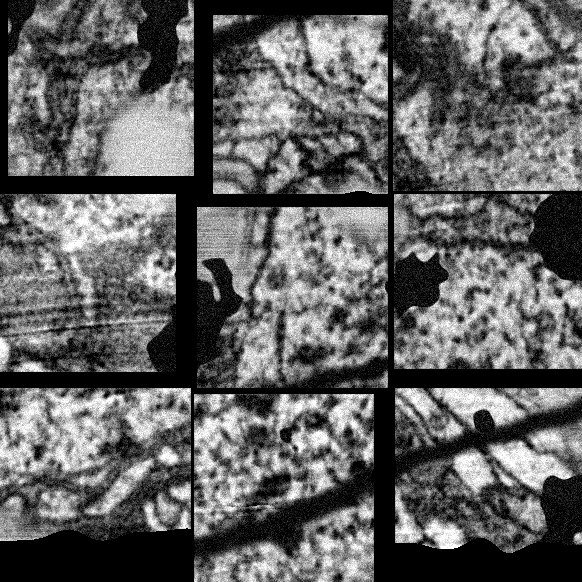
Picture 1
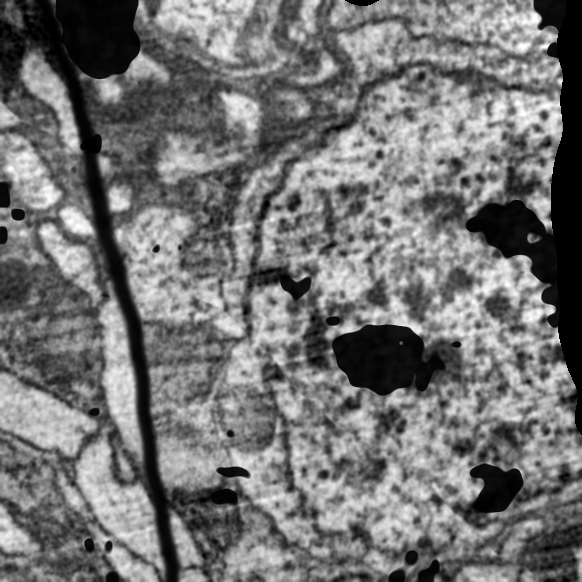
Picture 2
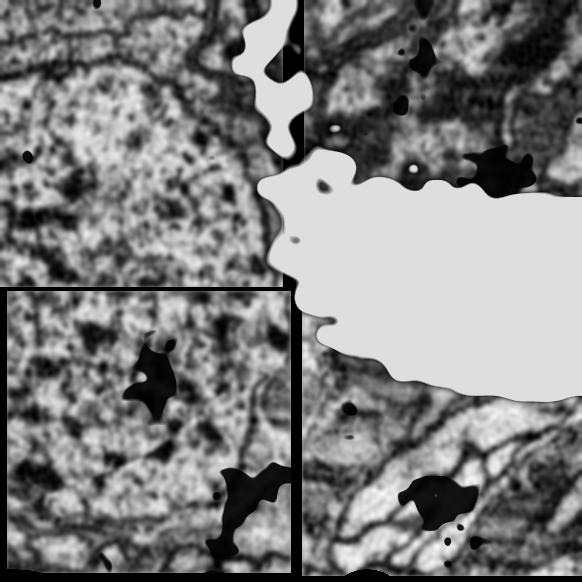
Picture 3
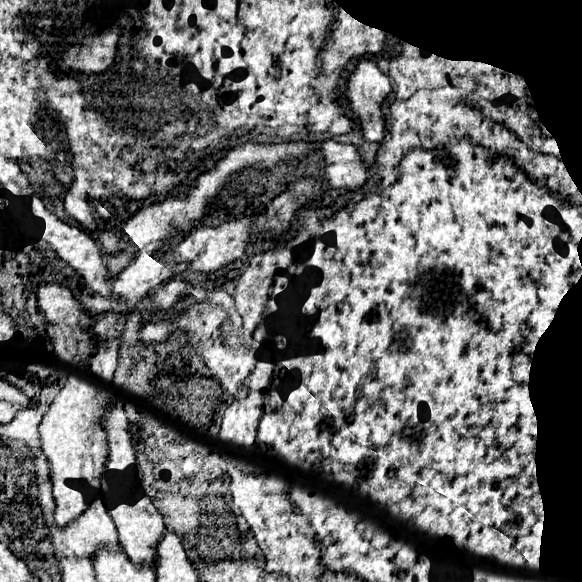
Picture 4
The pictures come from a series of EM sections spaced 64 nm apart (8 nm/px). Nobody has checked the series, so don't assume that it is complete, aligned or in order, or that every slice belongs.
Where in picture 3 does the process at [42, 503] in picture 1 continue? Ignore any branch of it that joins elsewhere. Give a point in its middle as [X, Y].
[70, 552]

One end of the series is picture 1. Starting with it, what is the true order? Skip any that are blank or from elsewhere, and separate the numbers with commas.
1, 3, 2, 4

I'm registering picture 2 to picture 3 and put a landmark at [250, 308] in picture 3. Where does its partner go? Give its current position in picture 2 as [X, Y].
[285, 322]

